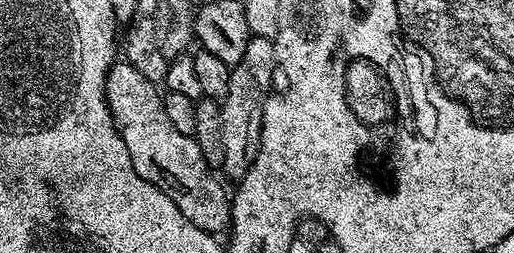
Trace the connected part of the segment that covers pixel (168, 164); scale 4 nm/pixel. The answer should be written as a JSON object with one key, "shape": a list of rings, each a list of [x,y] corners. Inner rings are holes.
{"shape":[[[116,61],[110,66],[106,78],[106,104],[122,134],[128,157],[138,176],[172,197],[180,213],[184,213],[192,225],[211,233],[225,232],[230,226],[231,196],[222,188],[223,180],[214,176],[217,174],[207,163],[194,136],[179,133],[172,121],[168,121],[168,113],[164,113],[162,104],[164,95],[158,90],[156,84],[132,64]]]}

